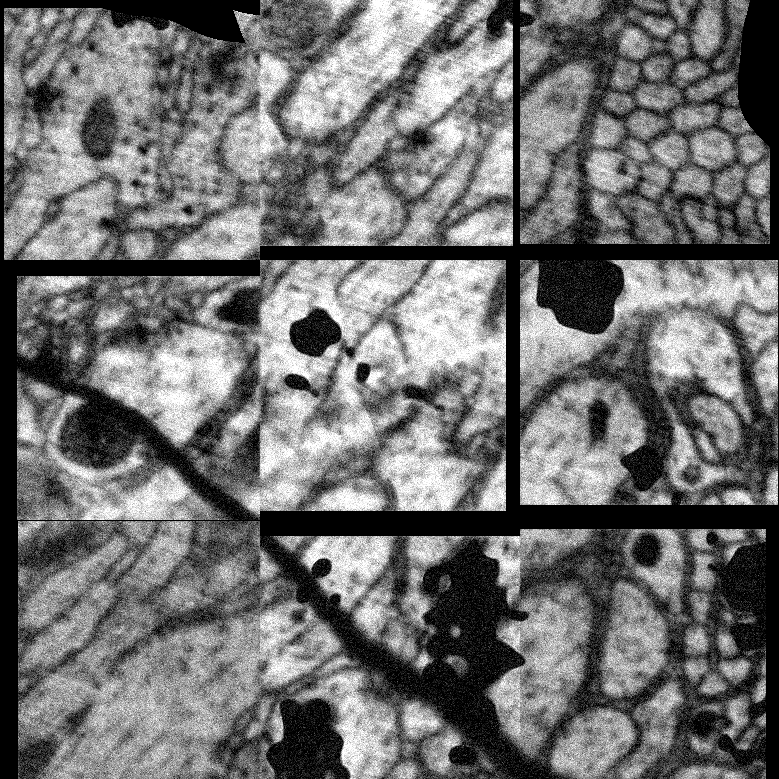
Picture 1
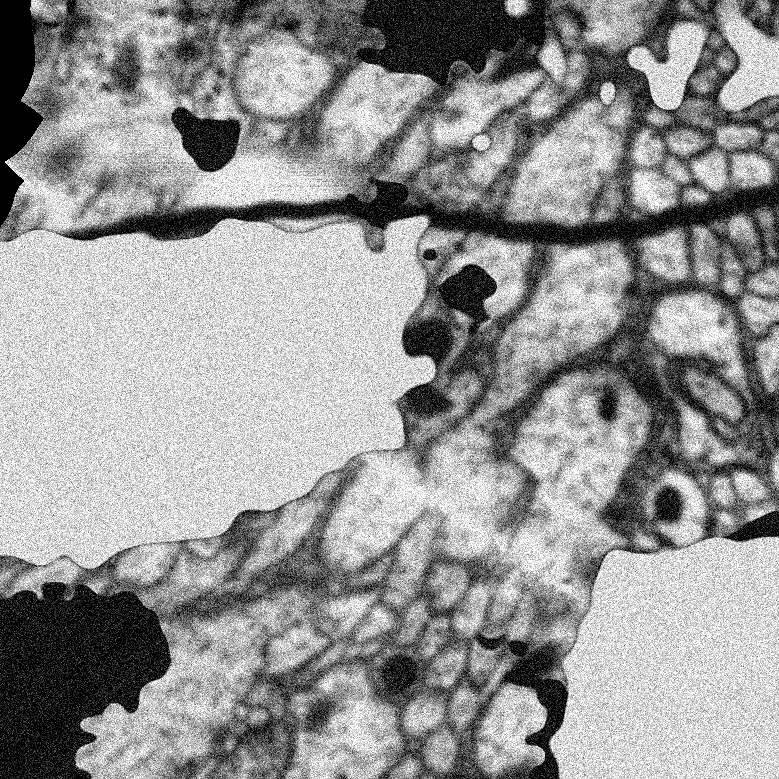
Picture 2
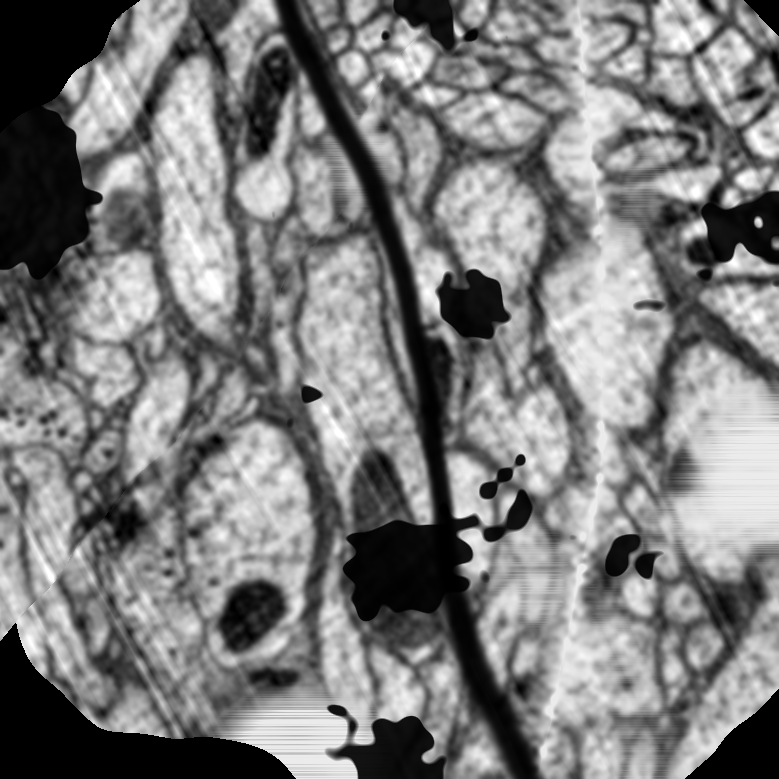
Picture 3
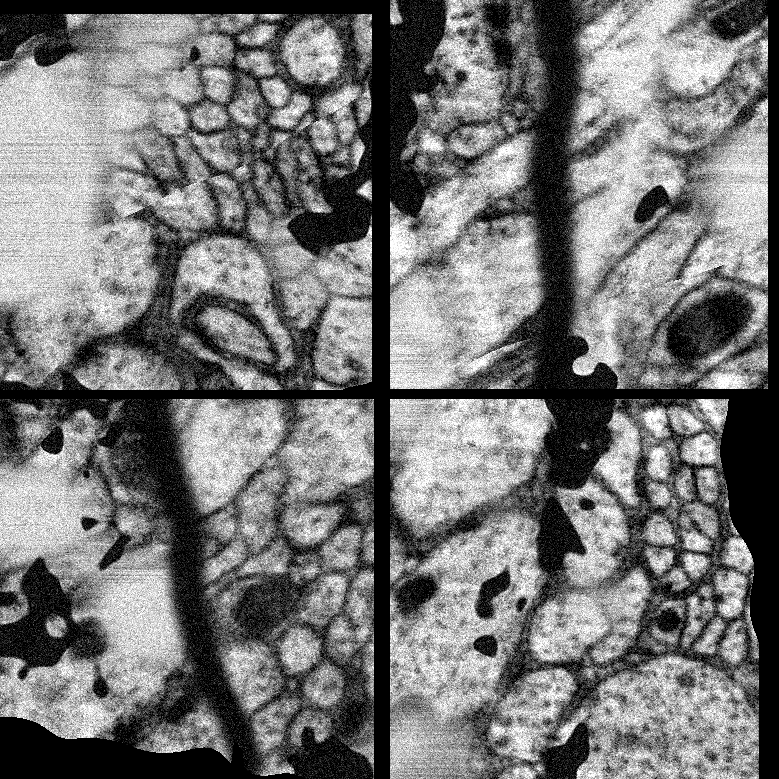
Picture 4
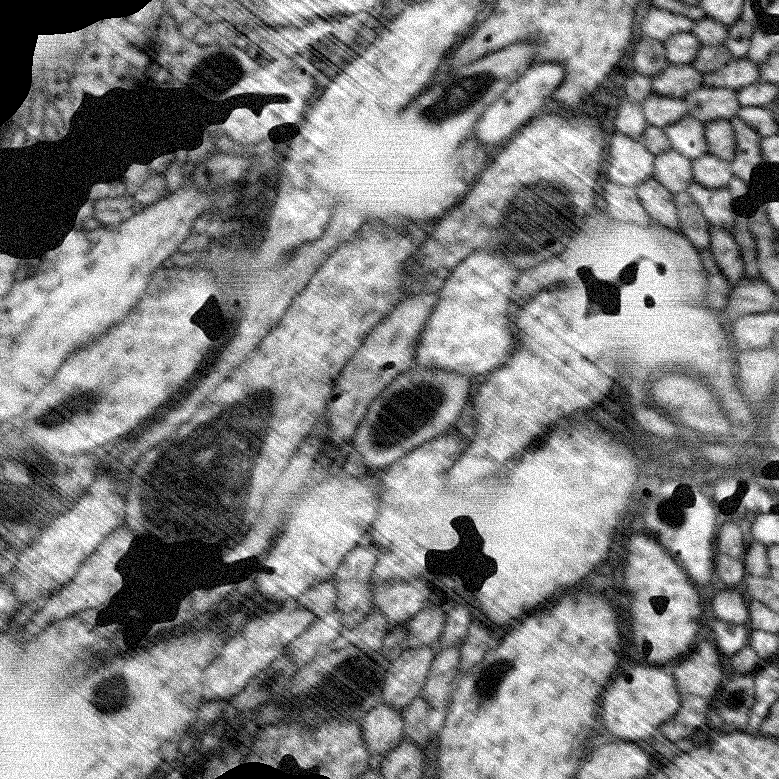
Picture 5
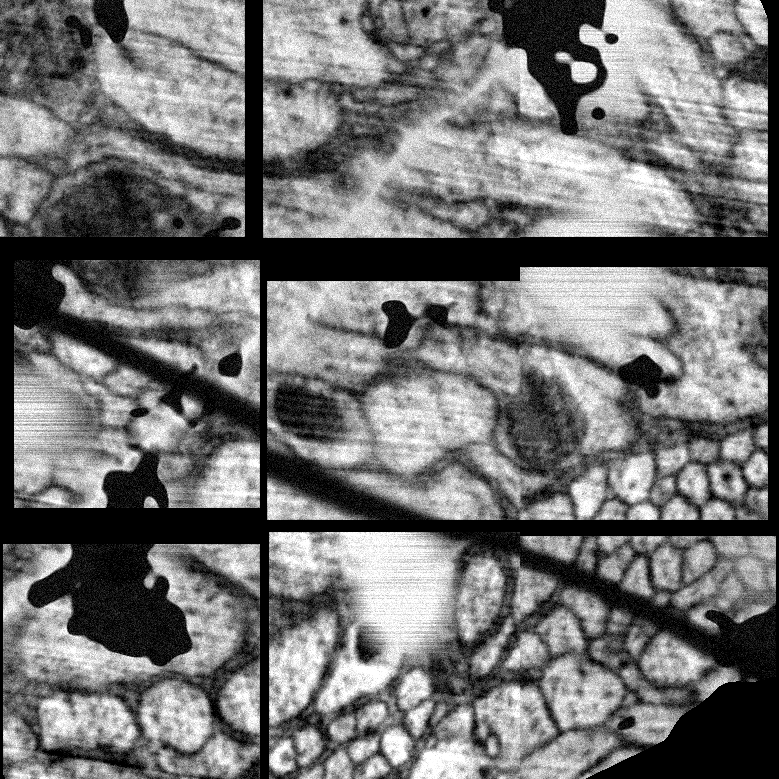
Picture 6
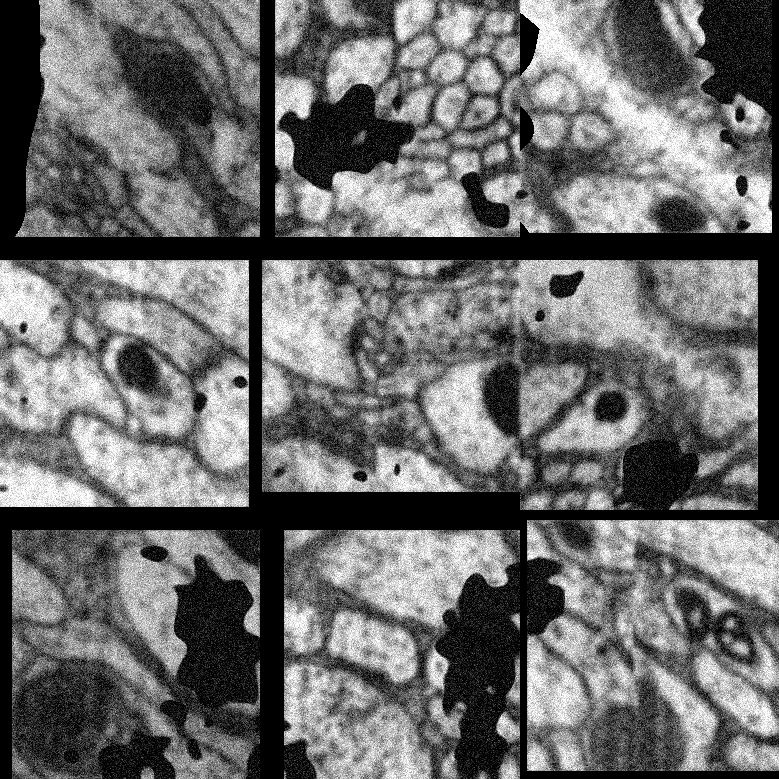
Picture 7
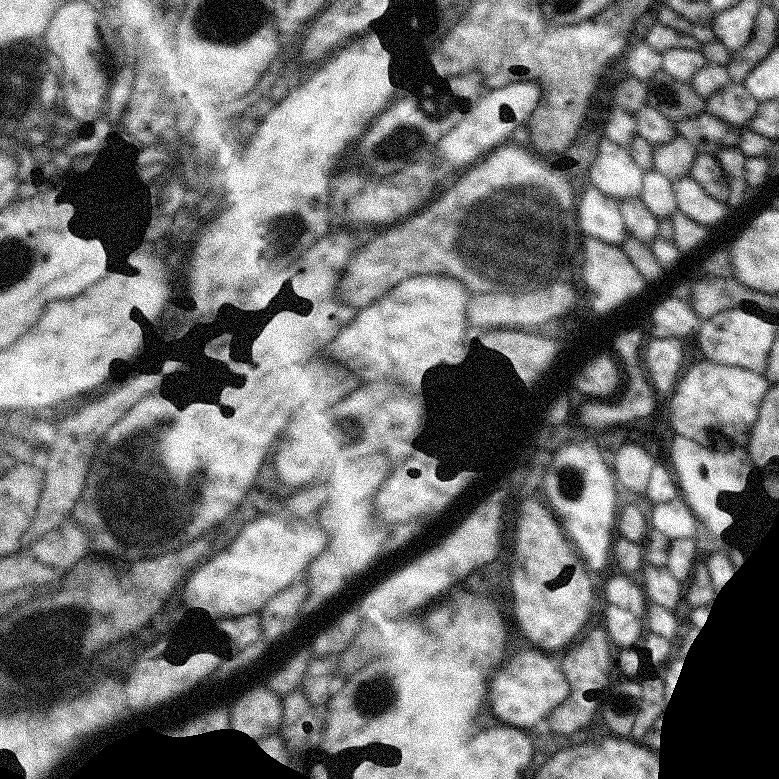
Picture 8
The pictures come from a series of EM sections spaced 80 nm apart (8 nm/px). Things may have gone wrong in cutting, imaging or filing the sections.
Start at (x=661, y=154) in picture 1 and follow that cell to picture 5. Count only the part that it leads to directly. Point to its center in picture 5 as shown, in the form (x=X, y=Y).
(x=687, y=137)

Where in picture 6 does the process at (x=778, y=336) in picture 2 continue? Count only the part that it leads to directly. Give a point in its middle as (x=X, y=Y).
(x=523, y=652)

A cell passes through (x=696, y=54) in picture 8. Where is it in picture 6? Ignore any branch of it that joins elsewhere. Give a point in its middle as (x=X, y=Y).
(x=759, y=471)

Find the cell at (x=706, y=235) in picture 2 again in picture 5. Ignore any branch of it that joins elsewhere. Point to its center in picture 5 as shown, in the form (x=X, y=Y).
(x=694, y=278)

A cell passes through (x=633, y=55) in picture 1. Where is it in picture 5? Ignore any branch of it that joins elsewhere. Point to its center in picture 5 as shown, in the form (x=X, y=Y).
(x=658, y=25)

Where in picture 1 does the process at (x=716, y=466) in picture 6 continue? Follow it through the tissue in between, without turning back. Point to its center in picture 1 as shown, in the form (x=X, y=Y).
(x=658, y=98)

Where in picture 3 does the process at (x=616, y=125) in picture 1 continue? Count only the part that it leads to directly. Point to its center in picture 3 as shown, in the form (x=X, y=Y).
(x=355, y=68)

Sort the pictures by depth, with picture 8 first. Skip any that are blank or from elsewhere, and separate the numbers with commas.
8, 7, 6, 5, 4, 3, 2, 1

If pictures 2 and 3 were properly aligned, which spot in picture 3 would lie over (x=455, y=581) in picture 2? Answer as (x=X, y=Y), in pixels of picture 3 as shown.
(x=567, y=492)

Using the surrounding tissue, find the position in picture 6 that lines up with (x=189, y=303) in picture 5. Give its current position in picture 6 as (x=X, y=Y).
(x=312, y=128)

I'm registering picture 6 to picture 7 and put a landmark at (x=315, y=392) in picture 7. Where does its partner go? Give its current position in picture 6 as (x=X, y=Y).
(x=347, y=90)

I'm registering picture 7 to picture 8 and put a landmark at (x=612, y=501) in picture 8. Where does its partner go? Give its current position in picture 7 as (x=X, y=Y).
(x=606, y=446)

